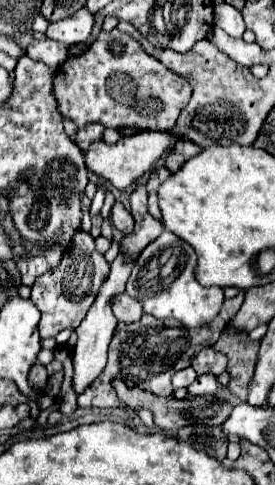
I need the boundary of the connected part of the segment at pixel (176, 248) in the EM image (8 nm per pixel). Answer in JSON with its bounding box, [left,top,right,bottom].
[125,230,225,328]

